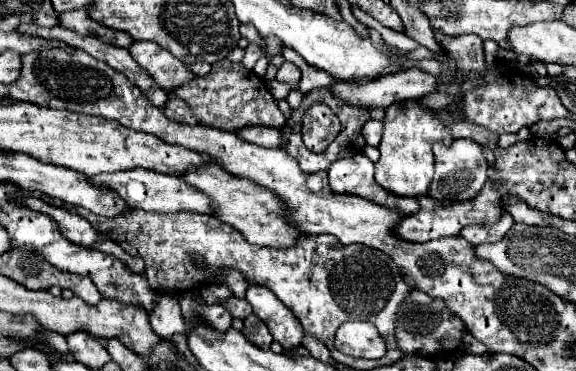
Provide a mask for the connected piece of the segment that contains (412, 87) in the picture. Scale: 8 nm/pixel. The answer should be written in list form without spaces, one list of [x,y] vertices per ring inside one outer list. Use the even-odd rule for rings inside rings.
[[[409,68],[373,80],[365,86],[337,82],[331,86],[331,90],[347,104],[363,108],[387,108],[393,102],[419,100],[431,92],[437,92],[437,78],[419,68]]]

